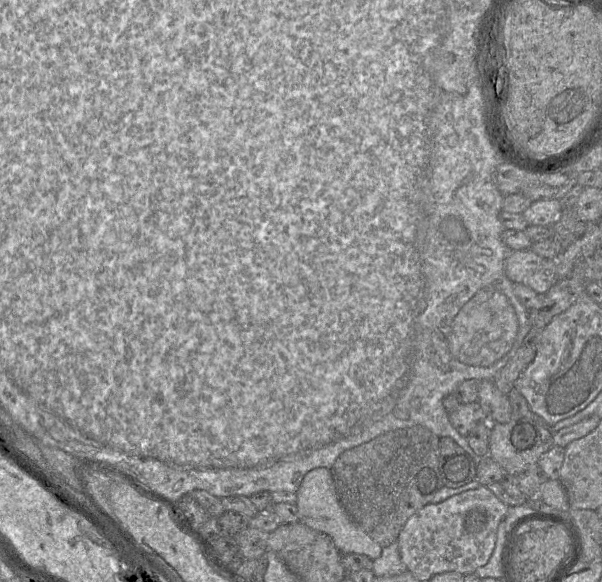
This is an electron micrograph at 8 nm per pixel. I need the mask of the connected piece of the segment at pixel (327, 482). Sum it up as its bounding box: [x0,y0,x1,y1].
[296,467,382,560]

